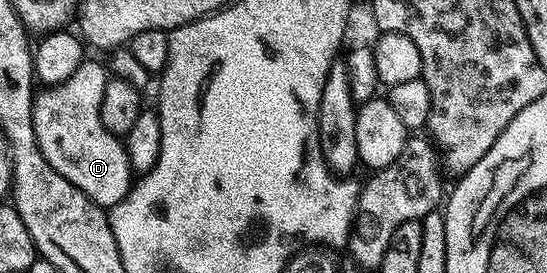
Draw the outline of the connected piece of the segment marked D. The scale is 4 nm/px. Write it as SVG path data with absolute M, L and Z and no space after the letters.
M85 60L80 67L65 82L59 82L42 90L32 103L32 119L34 120L34 132L38 136L38 144L42 156L56 169L74 188L78 188L92 202L99 206L111 208L121 202L128 191L134 185L134 171L128 162L128 154L124 150L124 143L117 135L112 134L102 124L100 109L102 108L102 92L106 88L110 74L96 62Z

